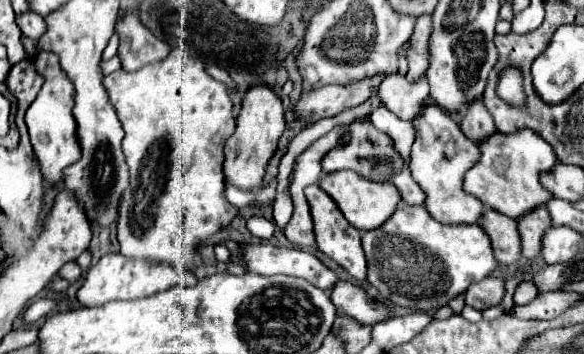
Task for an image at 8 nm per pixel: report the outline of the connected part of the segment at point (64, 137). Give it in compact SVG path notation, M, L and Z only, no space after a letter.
M40 52L34 62L36 62L38 72L46 78L46 82L44 82L42 90L38 92L38 98L34 100L34 104L28 108L26 126L28 126L28 134L30 134L30 142L34 146L36 158L40 162L42 178L48 184L56 186L56 184L62 184L62 180L64 180L64 168L78 162L82 156L80 142L76 136L78 124L76 124L76 118L72 112L76 90L74 90L74 84L68 80L66 72L60 68L58 56L54 52Z

